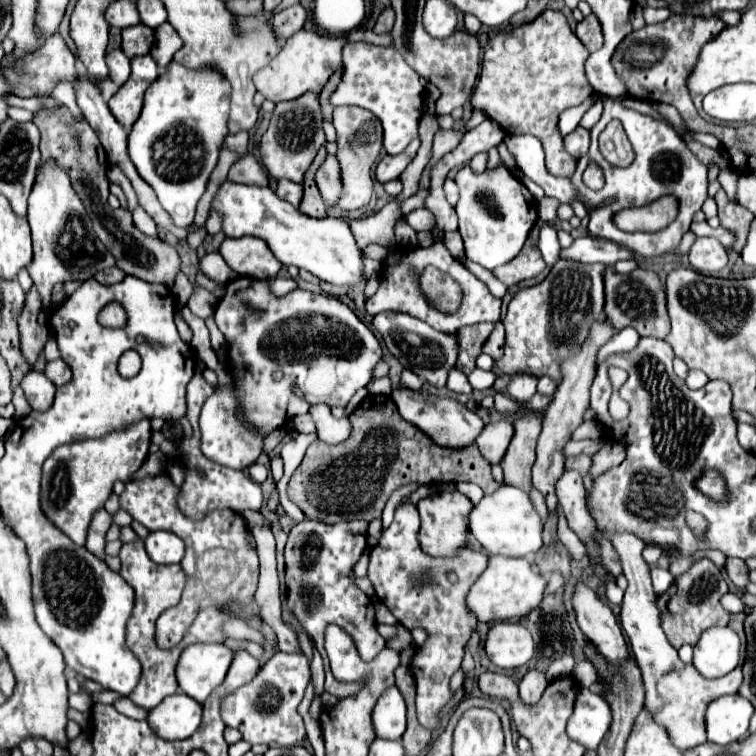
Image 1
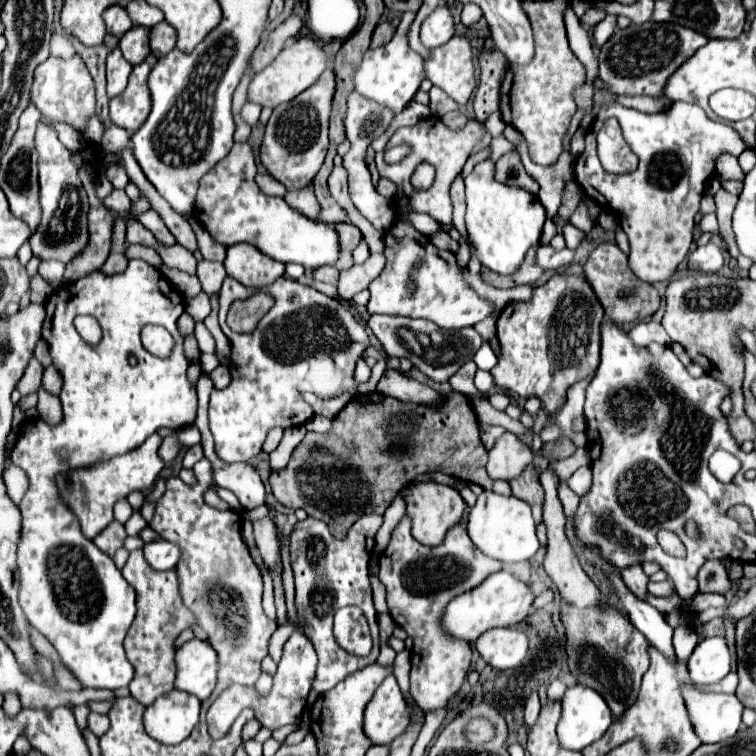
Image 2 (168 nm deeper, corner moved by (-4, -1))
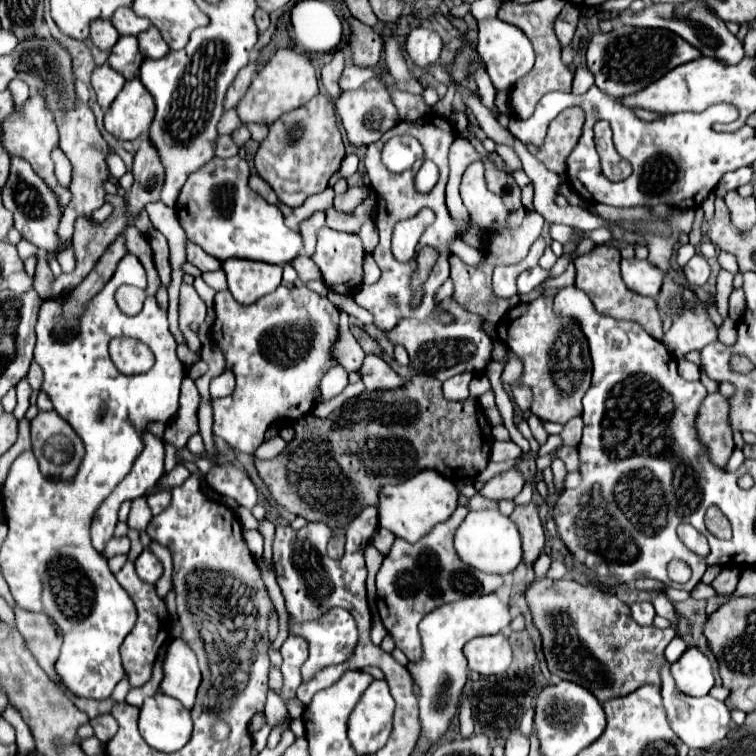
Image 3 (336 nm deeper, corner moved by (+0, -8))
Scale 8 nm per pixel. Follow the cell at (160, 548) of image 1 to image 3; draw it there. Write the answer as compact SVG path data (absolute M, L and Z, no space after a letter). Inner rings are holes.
M144 549L144 551L138 555L138 559L134 561L134 567L136 567L138 577L140 577L142 581L146 581L146 583L156 583L156 581L162 577L162 563L160 563L158 557L156 557L152 551L148 551L148 549Z

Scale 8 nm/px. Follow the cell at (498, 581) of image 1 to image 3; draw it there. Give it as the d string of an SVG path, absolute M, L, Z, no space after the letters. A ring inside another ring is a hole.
M484 595L442 605L436 611L430 611L420 621L418 629L422 637L422 657L416 663L406 665L418 687L420 725L422 725L418 737L426 737L430 745L434 745L446 735L450 721L458 713L462 691L468 681L468 665L462 647L478 635L494 635L506 631L510 619L512 617L508 611L508 603L500 601L496 595Z

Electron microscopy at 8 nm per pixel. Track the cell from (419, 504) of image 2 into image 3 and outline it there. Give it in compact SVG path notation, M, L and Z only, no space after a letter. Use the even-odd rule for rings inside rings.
M420 471L412 479L406 479L398 485L388 485L380 491L378 505L378 525L392 531L396 537L406 539L408 543L416 543L424 537L436 523L446 521L458 505L458 489L444 475L436 475L436 471Z

